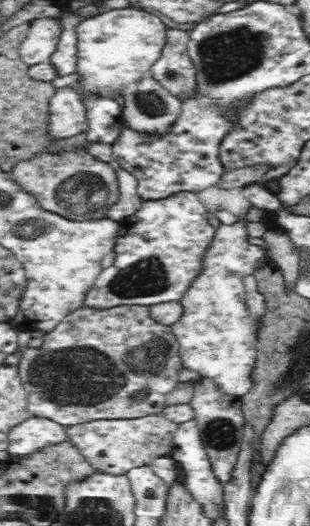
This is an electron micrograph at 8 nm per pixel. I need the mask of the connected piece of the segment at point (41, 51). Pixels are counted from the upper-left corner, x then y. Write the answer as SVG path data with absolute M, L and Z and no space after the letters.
M54 18L35 19L30 22L29 32L18 47L20 59L28 67L48 62L55 53L62 22Z

